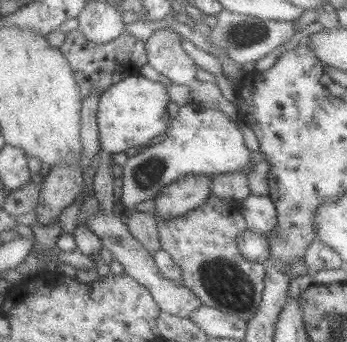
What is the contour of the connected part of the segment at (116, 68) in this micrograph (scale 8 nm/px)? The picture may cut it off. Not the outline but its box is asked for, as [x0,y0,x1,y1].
[60,28,150,101]

